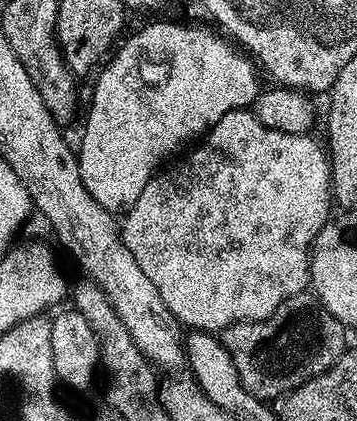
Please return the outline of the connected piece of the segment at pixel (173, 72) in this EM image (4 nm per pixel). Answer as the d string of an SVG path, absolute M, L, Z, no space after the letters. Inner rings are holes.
M149 23L139 28L125 44L122 42L96 72L97 84L93 87L93 100L89 103L89 116L81 135L79 158L83 185L87 185L87 193L91 193L103 209L114 213L128 211L166 161L200 140L221 118L227 117L227 113L252 108L261 94L263 83L257 80L258 64L240 46L209 27L200 27L197 23Z

